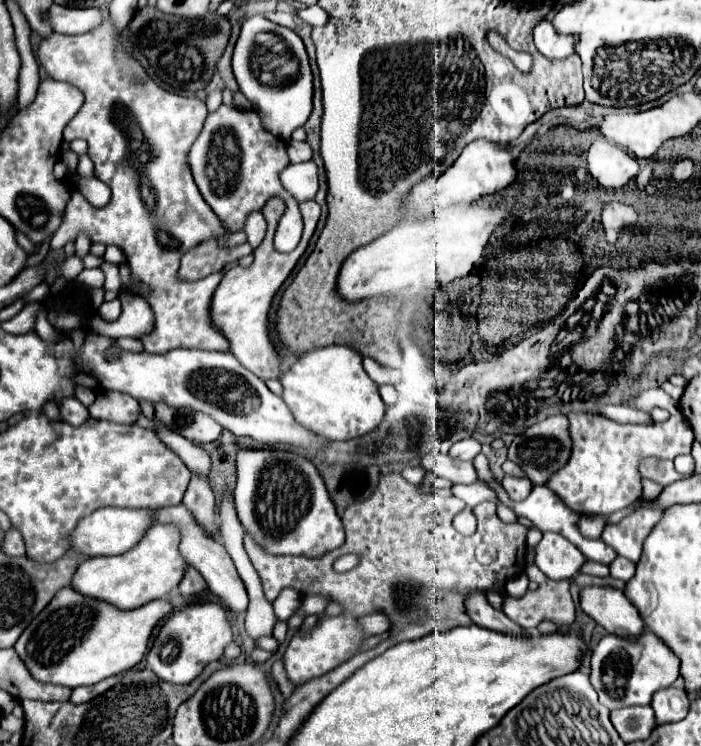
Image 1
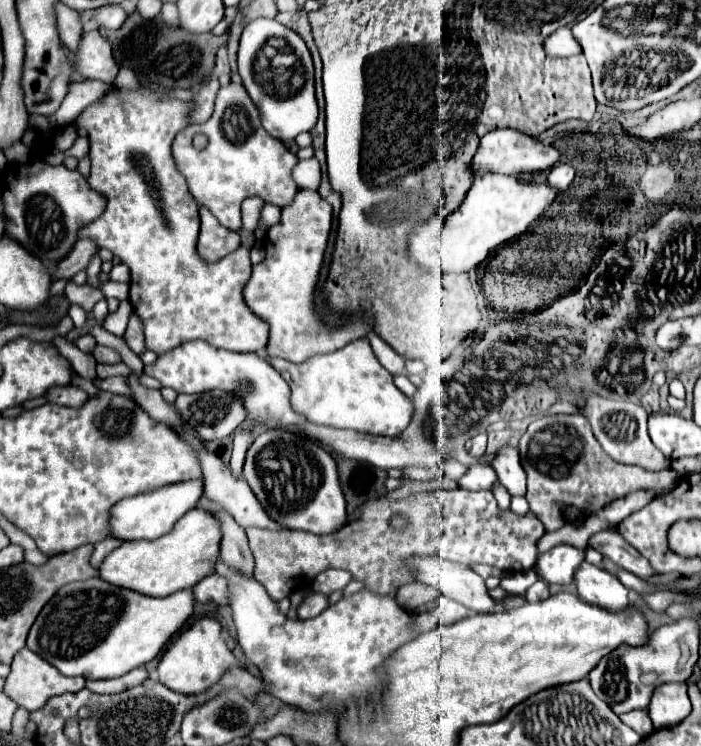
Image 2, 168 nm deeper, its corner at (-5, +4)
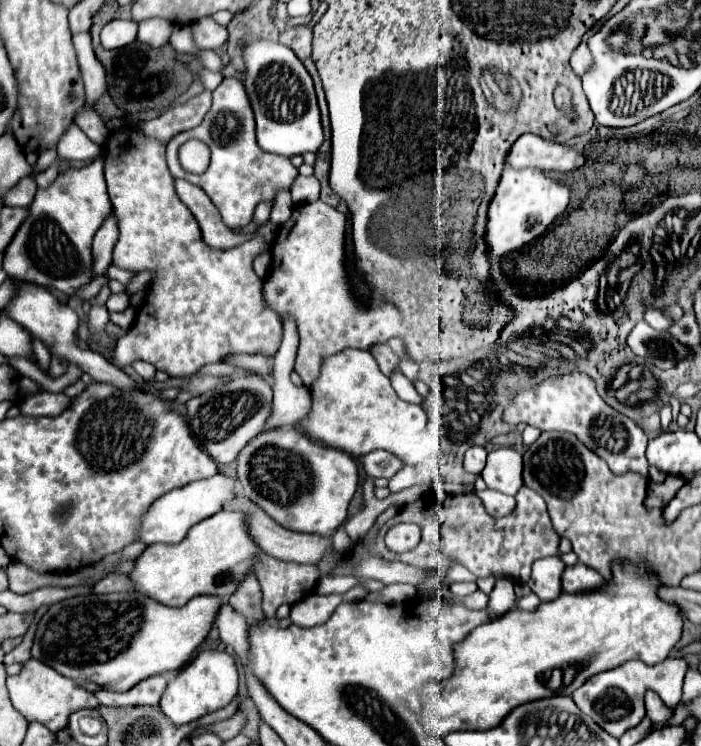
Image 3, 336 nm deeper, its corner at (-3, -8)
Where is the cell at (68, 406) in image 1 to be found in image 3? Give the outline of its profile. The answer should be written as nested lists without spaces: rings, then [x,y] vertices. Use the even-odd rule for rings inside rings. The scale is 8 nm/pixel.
[[[36,392],[32,396],[28,396],[28,400],[20,402],[20,412],[26,416],[56,416],[60,414],[64,408],[68,408],[70,398],[60,394],[52,394],[52,392]]]

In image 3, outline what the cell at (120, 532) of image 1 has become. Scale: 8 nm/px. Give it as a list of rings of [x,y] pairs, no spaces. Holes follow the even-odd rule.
[[[216,474],[212,478],[206,480],[198,480],[192,482],[184,488],[176,488],[172,492],[168,492],[166,496],[158,498],[156,504],[152,504],[148,508],[148,512],[142,516],[142,526],[140,526],[140,540],[144,544],[176,544],[180,540],[184,540],[184,534],[188,534],[188,530],[198,524],[204,518],[210,518],[212,514],[220,512],[224,508],[224,504],[228,500],[232,500],[232,496],[236,496],[236,480],[224,476],[224,474]]]

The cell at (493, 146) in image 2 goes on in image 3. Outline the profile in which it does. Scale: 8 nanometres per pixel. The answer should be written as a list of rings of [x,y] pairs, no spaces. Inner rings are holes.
[[[522,134],[508,154],[512,168],[540,168],[544,172],[570,172],[584,166],[586,156],[576,146],[546,140],[536,134]]]

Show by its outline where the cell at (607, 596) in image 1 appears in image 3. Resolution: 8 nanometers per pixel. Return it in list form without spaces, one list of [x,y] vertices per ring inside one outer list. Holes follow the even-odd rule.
[[[578,562],[574,566],[566,566],[564,576],[562,576],[562,590],[568,594],[594,590],[594,588],[600,588],[602,584],[604,584],[604,578],[582,562]]]

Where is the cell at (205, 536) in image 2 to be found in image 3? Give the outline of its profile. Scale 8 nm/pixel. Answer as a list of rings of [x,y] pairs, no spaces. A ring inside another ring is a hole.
[[[222,510],[214,516],[198,522],[196,526],[192,526],[188,536],[178,544],[152,544],[152,546],[148,546],[144,550],[144,554],[136,560],[136,566],[130,574],[130,580],[134,582],[138,592],[144,592],[144,594],[152,596],[154,600],[168,604],[168,606],[184,606],[190,598],[200,596],[200,594],[228,598],[242,584],[244,576],[248,572],[252,572],[258,554],[260,554],[260,548],[256,546],[256,542],[248,534],[246,516],[240,512]]]

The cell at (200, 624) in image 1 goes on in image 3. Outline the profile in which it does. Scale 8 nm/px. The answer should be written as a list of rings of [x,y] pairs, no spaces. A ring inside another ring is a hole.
[[[202,650],[180,674],[170,680],[166,692],[162,694],[160,708],[162,712],[176,724],[184,726],[194,722],[206,714],[212,714],[224,706],[228,706],[238,694],[238,670],[234,658],[228,652],[218,650]]]

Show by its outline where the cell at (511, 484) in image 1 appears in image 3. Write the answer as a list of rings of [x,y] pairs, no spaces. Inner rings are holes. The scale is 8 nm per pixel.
[[[516,448],[492,450],[482,478],[490,490],[514,496],[522,486],[522,454]]]

